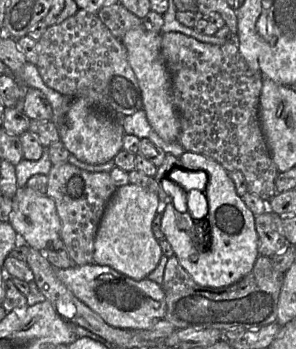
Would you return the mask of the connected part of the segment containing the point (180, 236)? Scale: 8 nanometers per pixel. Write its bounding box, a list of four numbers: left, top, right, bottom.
[160,151,258,287]

